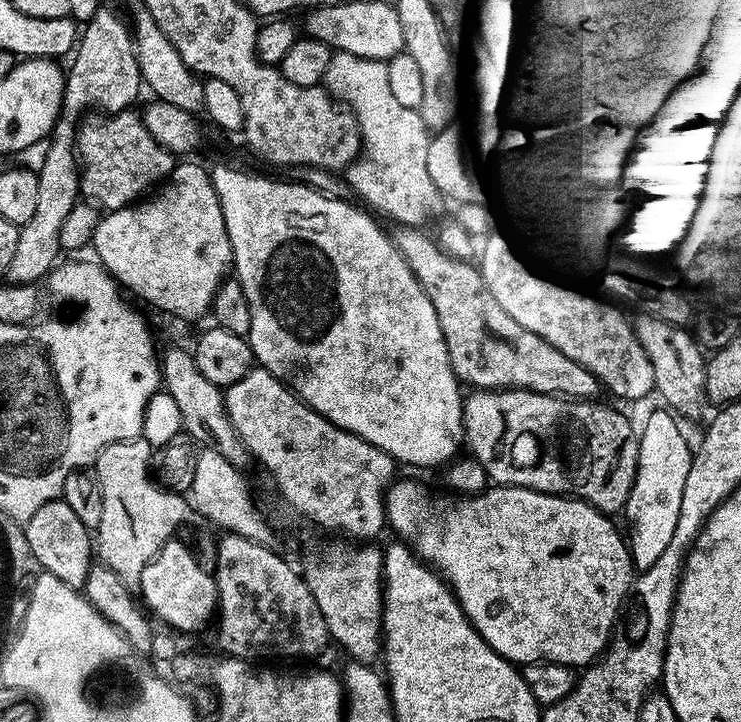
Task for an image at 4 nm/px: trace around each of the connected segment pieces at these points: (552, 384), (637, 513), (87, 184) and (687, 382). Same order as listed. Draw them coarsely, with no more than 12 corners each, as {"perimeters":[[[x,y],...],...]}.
{"perimeters":[[[416,226],[397,251],[438,314],[456,379],[592,402],[602,385],[522,330],[479,267]],[[669,409],[641,427],[624,518],[633,567],[674,536],[694,455]],[[136,110],[89,115],[79,195],[137,203],[178,163]],[[651,314],[634,327],[655,395],[681,417],[706,404],[705,353]]]}

